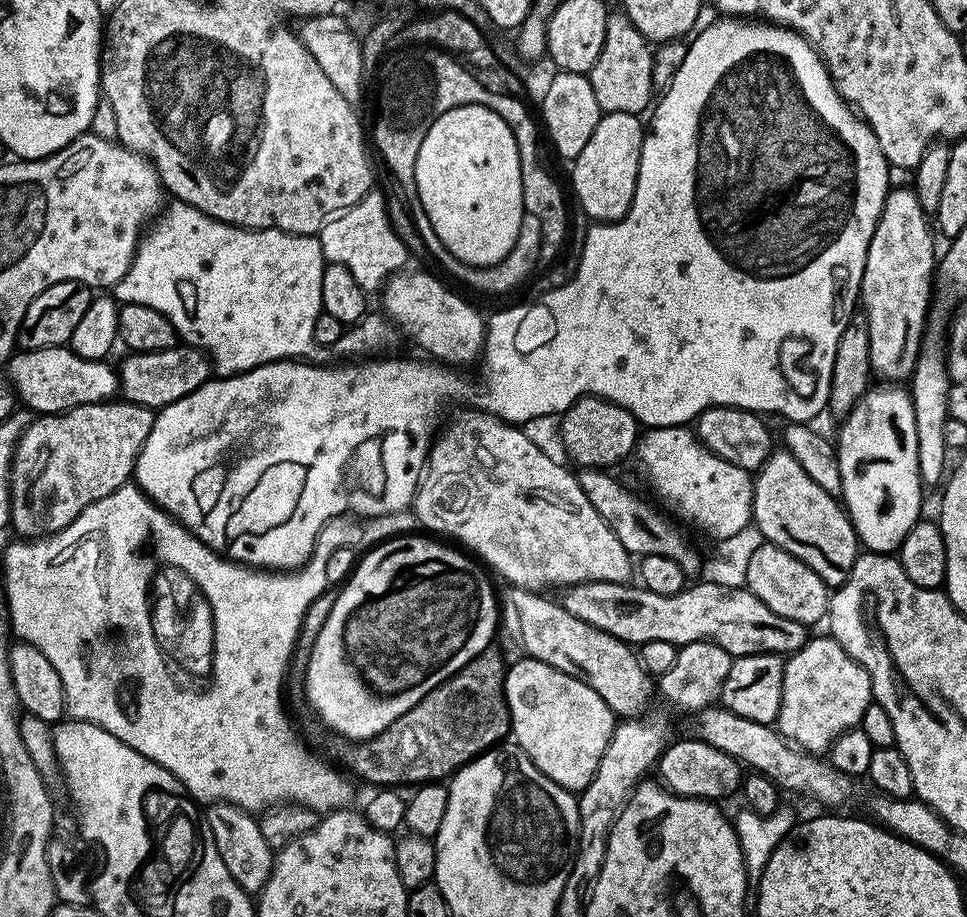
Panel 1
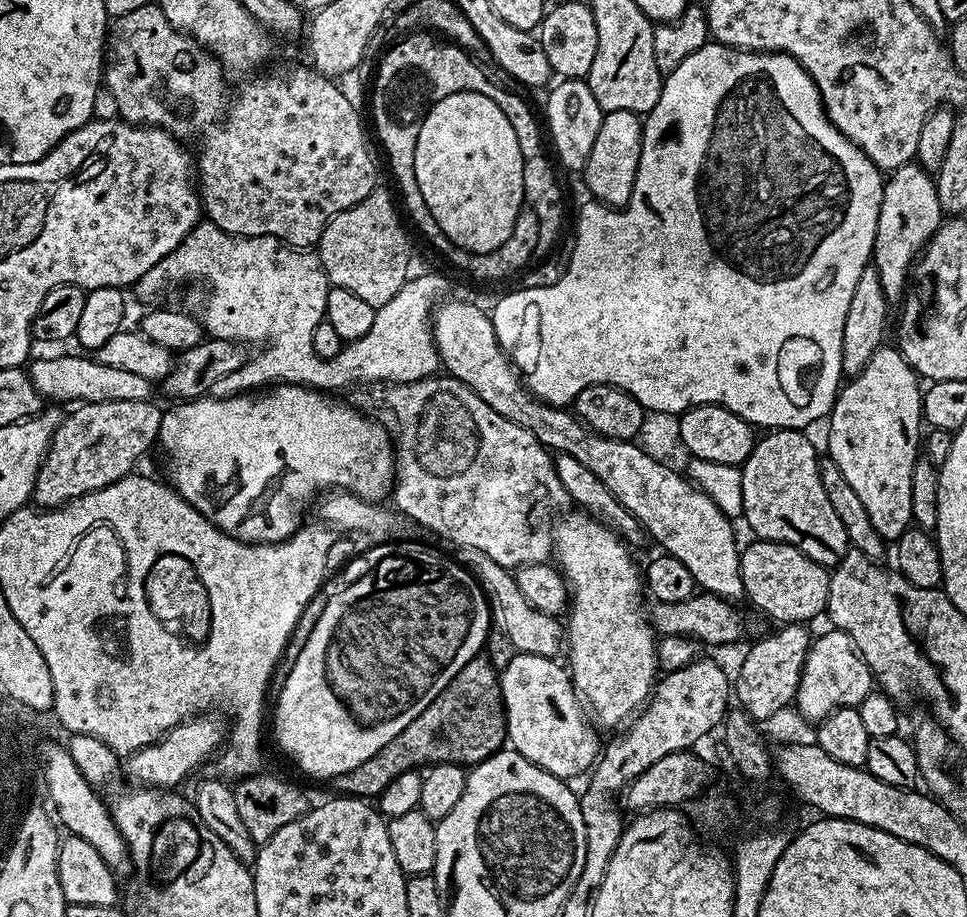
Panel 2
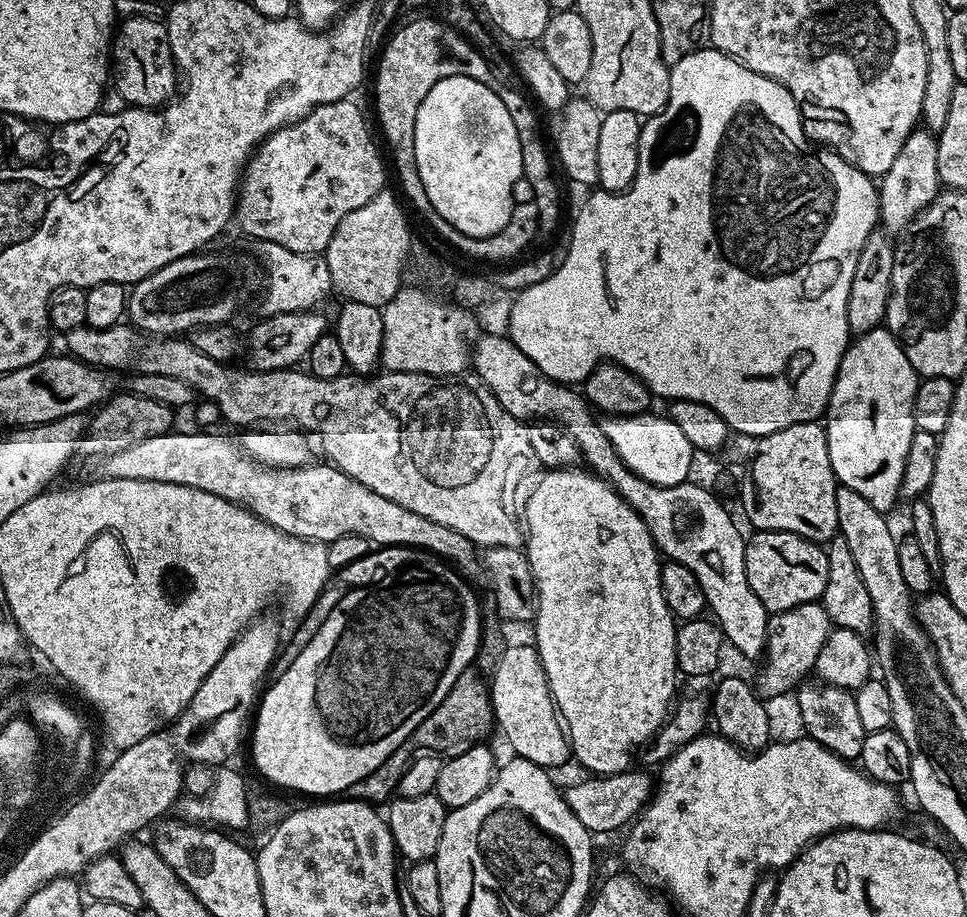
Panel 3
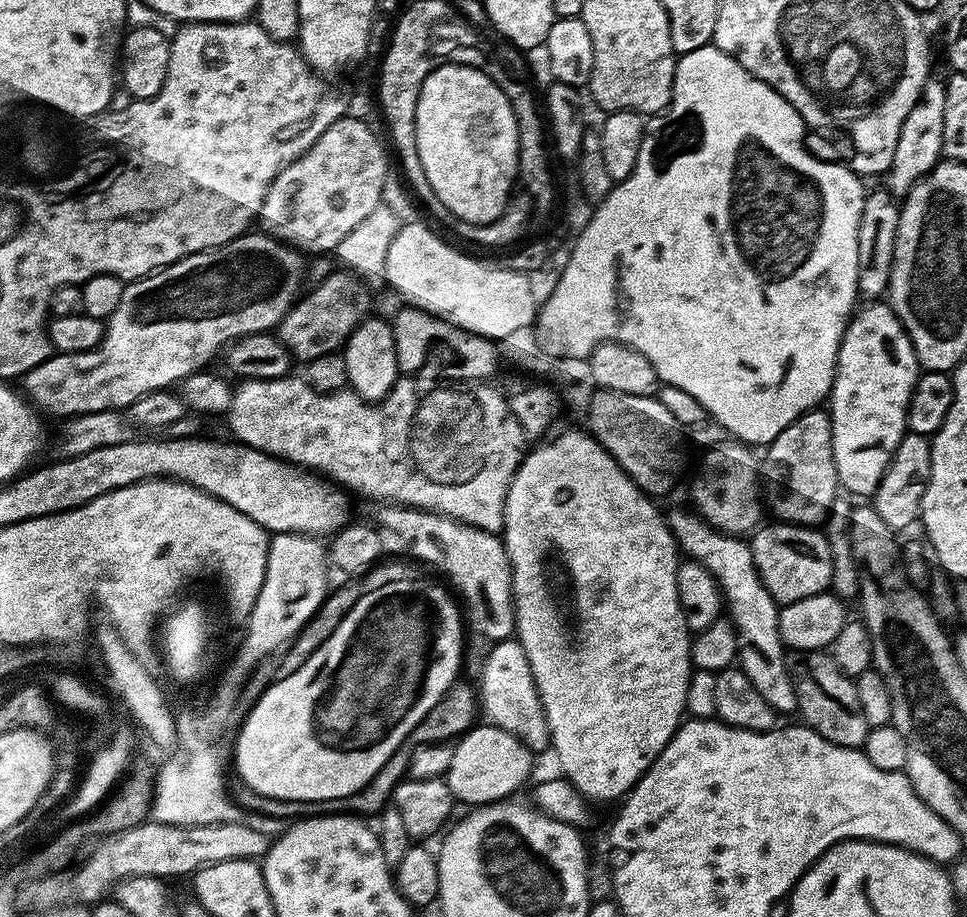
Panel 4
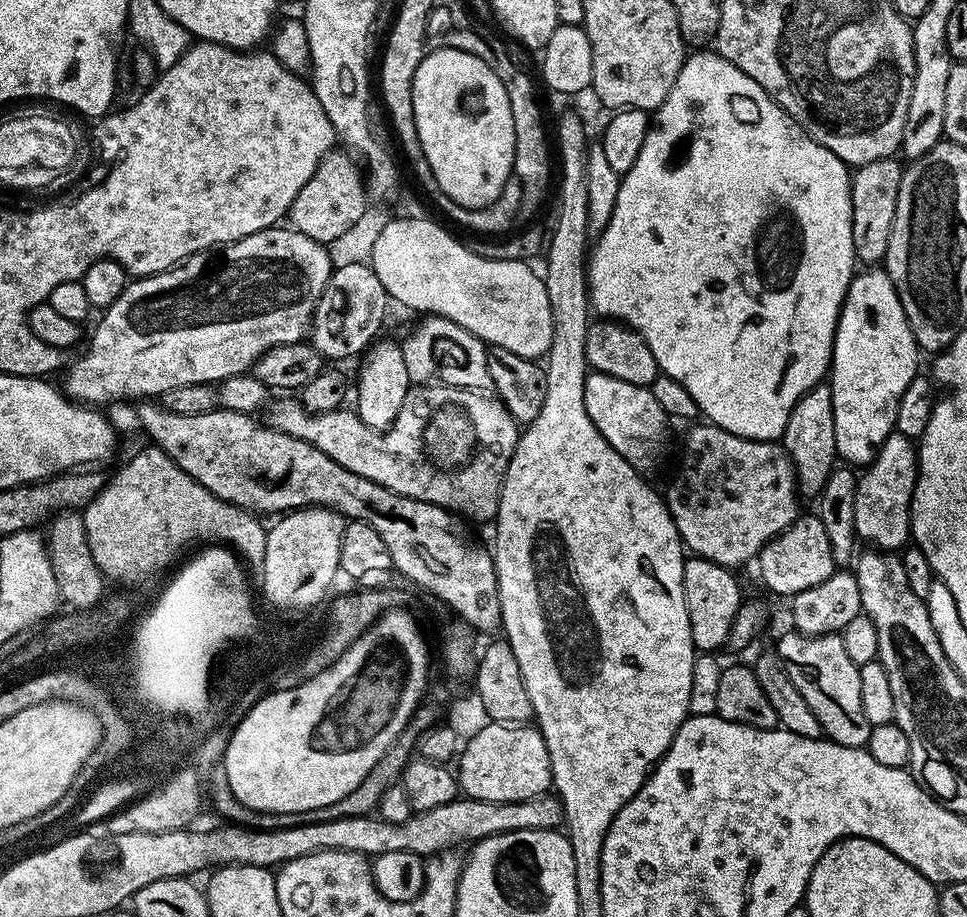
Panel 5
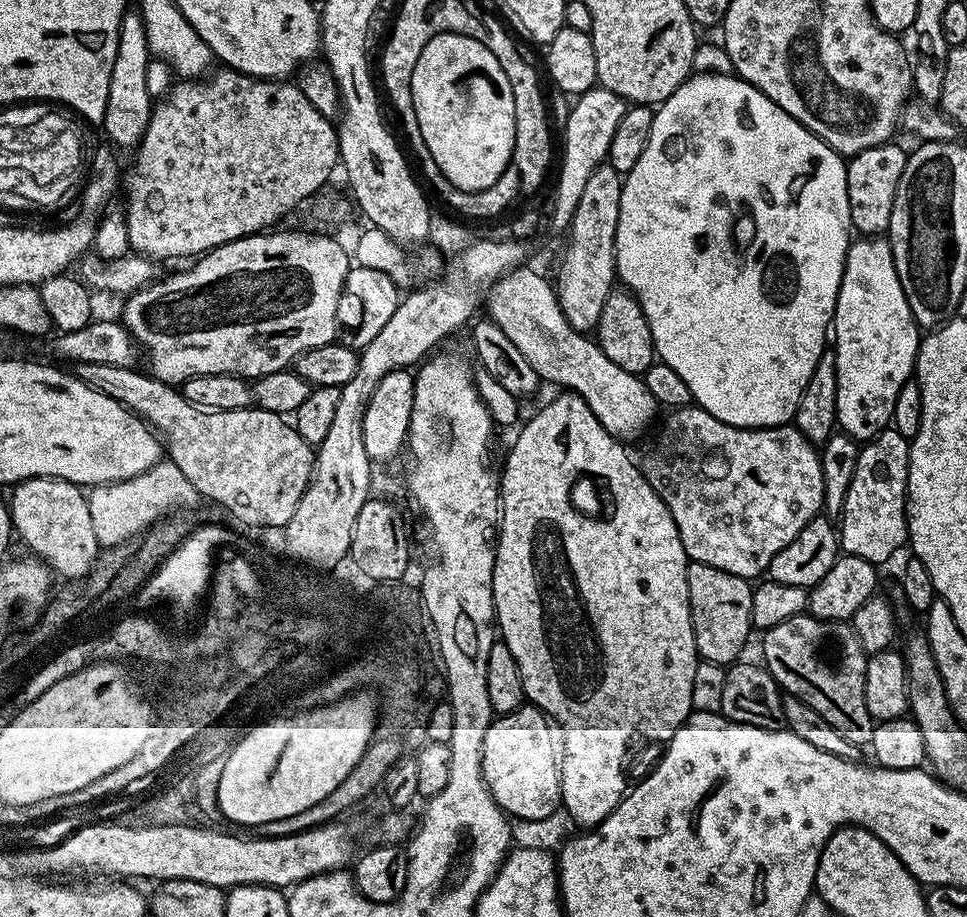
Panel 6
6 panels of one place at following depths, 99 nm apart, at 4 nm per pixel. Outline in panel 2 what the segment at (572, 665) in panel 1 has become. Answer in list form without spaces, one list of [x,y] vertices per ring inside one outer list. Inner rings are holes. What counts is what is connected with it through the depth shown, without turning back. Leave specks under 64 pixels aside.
[[[460,548],[458,554],[459,563],[463,564],[480,584],[484,591],[484,597],[488,600],[489,613],[498,614],[500,620],[500,632],[513,644],[516,652],[526,654],[538,654],[553,658],[561,655],[566,644],[566,632],[561,621],[550,614],[542,614],[542,610],[534,610],[526,598],[522,598],[522,590],[518,590],[518,582],[515,575],[509,569],[498,566],[494,558],[482,554],[482,550],[473,548]]]

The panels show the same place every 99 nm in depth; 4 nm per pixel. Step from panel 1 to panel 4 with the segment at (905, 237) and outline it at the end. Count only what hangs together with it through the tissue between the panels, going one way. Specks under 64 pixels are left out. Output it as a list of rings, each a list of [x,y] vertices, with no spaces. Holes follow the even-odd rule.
[[[929,78],[918,102],[914,102],[914,110],[910,110],[910,114],[906,114],[906,122],[902,122],[902,134],[898,134],[898,146],[894,146],[894,158],[886,173],[887,191],[897,198],[908,193],[942,159],[942,121],[946,114],[944,86],[943,79]]]

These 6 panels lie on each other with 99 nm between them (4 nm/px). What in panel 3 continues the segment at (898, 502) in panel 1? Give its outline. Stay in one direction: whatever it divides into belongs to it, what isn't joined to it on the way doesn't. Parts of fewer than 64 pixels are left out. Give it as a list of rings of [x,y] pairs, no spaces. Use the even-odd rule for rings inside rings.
[[[881,326],[855,337],[848,347],[845,348],[844,357],[840,359],[840,369],[828,399],[826,431],[828,433],[828,449],[830,450],[830,466],[834,470],[837,481],[843,487],[854,490],[854,494],[862,494],[862,498],[866,498],[866,502],[870,502],[870,506],[874,506],[874,510],[885,514],[891,513],[890,510],[895,506],[896,500],[899,501],[901,499],[900,487],[902,486],[902,474],[906,466],[906,454],[910,454],[910,442],[917,431],[916,423],[914,422],[914,394],[916,393],[917,383],[918,377],[914,366],[910,366],[910,358],[906,358],[902,346],[896,340],[896,335],[889,332],[887,327]]]

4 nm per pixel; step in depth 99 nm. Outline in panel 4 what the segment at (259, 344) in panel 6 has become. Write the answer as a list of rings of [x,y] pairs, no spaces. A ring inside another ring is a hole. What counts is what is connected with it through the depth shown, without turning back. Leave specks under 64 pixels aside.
[[[249,230],[228,244],[223,244],[217,248],[207,248],[205,252],[195,252],[189,256],[183,256],[182,259],[175,260],[168,267],[161,268],[160,271],[153,272],[150,276],[143,276],[140,280],[125,283],[122,302],[118,302],[118,310],[114,310],[114,314],[108,317],[104,337],[100,345],[85,352],[61,352],[49,356],[46,362],[42,362],[38,366],[34,366],[34,370],[24,373],[22,377],[22,383],[24,383],[24,388],[22,387],[23,395],[41,413],[47,414],[49,412],[52,416],[64,416],[63,418],[85,416],[91,412],[101,412],[102,410],[115,412],[131,409],[132,403],[138,398],[142,398],[151,392],[171,389],[173,386],[179,385],[180,381],[185,380],[187,376],[207,369],[211,365],[208,363],[216,355],[217,359],[227,349],[228,345],[233,344],[238,338],[249,336],[255,332],[272,332],[279,326],[282,318],[286,318],[286,314],[296,305],[297,300],[302,295],[300,287],[304,284],[304,276],[306,280],[306,260],[304,264],[303,259],[305,260],[305,257],[297,249],[275,240],[263,231]]]

